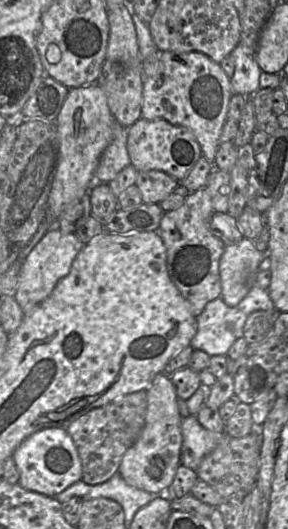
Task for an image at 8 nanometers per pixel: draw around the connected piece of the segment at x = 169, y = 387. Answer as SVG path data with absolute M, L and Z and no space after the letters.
M158 373L146 389L147 408L143 429L137 440L124 453L118 473L125 482L135 488L151 493L164 493L172 483L181 465L181 419L175 386L170 375Z

